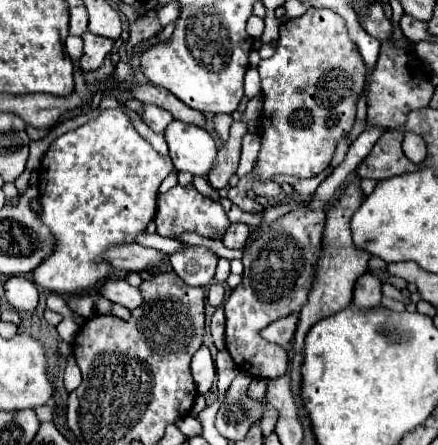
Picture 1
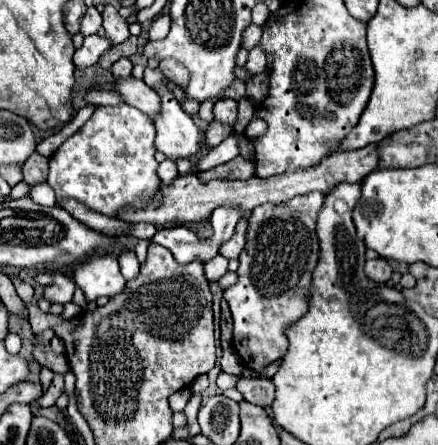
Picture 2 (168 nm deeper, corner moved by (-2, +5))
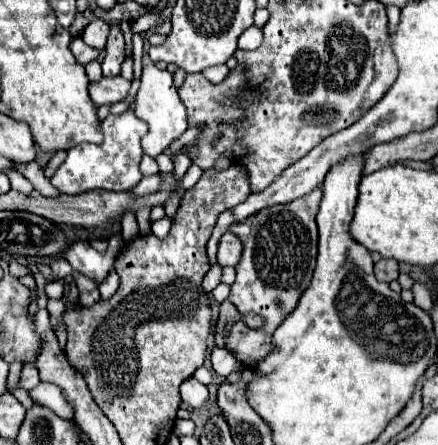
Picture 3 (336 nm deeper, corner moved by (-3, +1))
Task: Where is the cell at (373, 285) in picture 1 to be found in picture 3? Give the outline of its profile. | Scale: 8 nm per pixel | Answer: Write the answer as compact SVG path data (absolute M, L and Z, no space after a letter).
M380 259L378 263L374 263L374 273L378 281L390 283L394 279L398 279L398 261L396 259Z

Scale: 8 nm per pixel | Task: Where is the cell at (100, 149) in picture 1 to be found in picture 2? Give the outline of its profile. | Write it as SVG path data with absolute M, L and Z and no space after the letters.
M131 105L97 107L91 119L51 155L47 183L53 187L57 203L77 199L107 217L117 217L125 207L143 209L161 185L153 143L155 127L139 109Z

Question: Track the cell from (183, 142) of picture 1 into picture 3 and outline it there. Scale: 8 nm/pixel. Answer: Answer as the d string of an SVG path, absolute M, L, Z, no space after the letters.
M146 65L140 79L138 97L134 103L134 113L142 121L148 123L148 133L142 137L142 149L146 155L156 157L164 153L172 141L176 141L186 131L186 107L182 105L178 91L172 83L172 75L168 71L160 71L156 65Z

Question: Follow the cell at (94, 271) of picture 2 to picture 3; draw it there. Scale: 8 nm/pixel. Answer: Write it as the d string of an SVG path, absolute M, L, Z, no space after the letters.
M112 235L108 241L108 251L98 253L88 241L74 241L66 251L64 257L72 265L72 269L84 273L86 277L102 283L108 271L114 267L114 261L122 249L124 241L120 235Z

